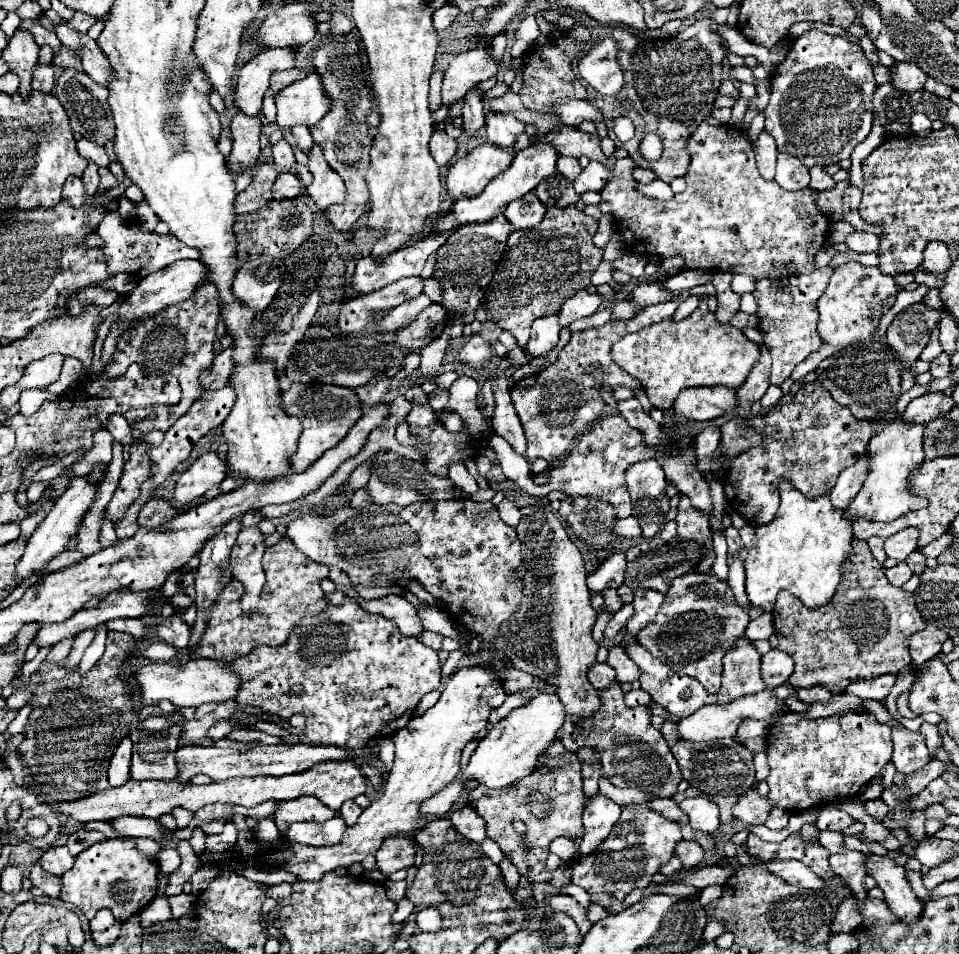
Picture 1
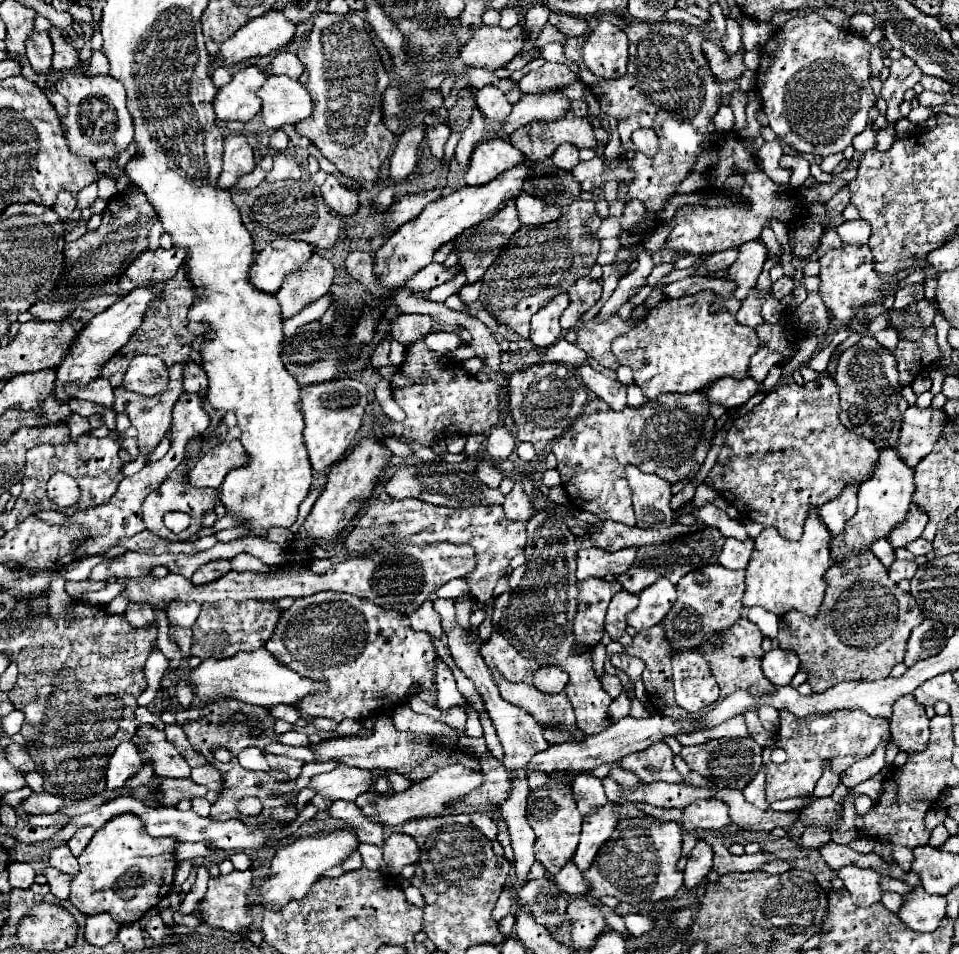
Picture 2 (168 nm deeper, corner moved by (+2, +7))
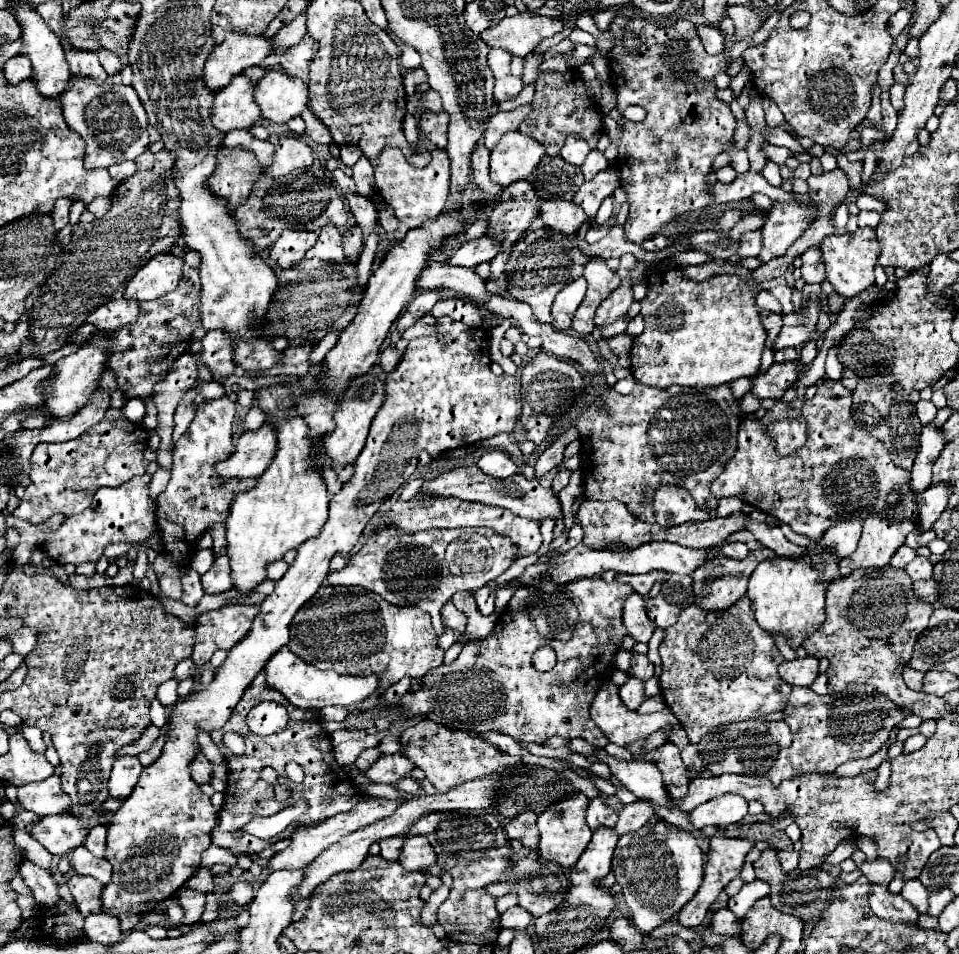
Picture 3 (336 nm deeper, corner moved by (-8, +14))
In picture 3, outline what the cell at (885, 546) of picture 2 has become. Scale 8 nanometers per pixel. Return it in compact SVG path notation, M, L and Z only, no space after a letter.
M901 545L901 547L897 549L897 553L891 557L889 565L891 565L891 567L897 567L897 569L903 569L909 561L913 561L913 557L915 557L915 555L917 555L917 553L915 553L911 547Z

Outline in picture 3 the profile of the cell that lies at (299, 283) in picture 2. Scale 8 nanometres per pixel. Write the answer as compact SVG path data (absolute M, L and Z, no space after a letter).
M327 225L321 229L317 243L305 253L307 259L319 257L319 259L327 259L327 261L337 261L343 263L345 255L343 255L343 247L341 247L341 233L337 231L337 227Z

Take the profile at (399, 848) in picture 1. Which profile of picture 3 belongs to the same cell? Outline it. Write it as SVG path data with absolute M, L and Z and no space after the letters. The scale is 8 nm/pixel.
M421 835L405 837L405 845L403 845L401 855L399 855L399 863L405 869L423 871L429 865L435 865L435 859L437 859L435 851L425 837L421 837Z

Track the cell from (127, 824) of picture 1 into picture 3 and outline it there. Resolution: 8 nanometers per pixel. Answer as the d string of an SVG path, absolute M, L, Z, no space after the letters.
M57 813L41 817L39 825L33 829L33 837L51 853L51 855L65 855L77 845L83 845L91 825L99 823L103 815L97 815L95 819L73 817L71 813Z

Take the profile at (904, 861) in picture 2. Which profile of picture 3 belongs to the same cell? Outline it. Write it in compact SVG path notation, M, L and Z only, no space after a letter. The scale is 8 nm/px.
M919 879L905 881L901 894L904 899L909 901L920 914L928 913L929 892Z

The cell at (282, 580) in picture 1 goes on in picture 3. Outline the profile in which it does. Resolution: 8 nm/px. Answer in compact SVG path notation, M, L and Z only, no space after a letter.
M231 603L223 605L221 609L201 613L195 625L195 647L191 655L193 661L203 665L211 659L213 651L231 651L249 633L259 609L261 605Z

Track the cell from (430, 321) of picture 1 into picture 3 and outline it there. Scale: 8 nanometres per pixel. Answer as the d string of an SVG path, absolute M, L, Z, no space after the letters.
M427 313L413 327L409 327L403 333L403 339L405 341L411 341L411 339L417 339L417 337L423 337L423 335L431 335L435 331L435 323L437 323L437 319L431 313Z

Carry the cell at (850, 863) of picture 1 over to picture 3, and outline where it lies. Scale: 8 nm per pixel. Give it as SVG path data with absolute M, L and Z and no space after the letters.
M871 885L869 905L877 917L885 917L889 921L909 921L917 923L919 911L901 897L901 893L891 893L885 885Z

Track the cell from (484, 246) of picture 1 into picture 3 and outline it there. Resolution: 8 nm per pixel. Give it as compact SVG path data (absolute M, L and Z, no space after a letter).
M517 181L509 185L489 217L487 237L501 241L499 251L509 251L511 245L529 231L539 215L539 197L533 193L529 181Z

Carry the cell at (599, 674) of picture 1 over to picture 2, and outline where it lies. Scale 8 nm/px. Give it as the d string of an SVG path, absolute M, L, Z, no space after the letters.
M611 674L601 676L601 686L603 686L603 690L605 690L611 698L615 698L615 696L619 696L619 694L623 692L621 680L619 680L617 676L611 676Z

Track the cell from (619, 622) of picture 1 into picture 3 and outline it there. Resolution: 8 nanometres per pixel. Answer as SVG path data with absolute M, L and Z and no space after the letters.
M631 593L625 599L623 605L623 625L627 627L627 633L641 643L647 643L655 631L653 621L649 621L647 617L647 609L645 609L645 599L639 593Z

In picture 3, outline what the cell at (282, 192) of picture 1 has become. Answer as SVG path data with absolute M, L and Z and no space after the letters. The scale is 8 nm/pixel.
M285 137L277 141L277 151L275 151L275 161L269 169L271 175L287 175L293 169L303 169L309 167L313 163L313 155L311 155L311 147L305 145L299 139L293 137Z

